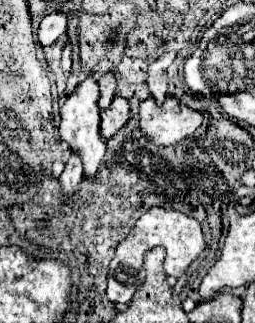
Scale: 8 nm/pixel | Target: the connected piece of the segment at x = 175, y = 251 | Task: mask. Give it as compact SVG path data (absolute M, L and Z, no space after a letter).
M150 208L146 214L142 214L138 218L138 222L132 226L130 234L122 242L118 242L114 258L108 266L106 294L108 294L110 302L120 304L120 306L130 302L130 298L134 296L134 290L144 282L142 254L152 246L164 246L166 248L164 270L166 270L166 274L176 274L176 278L178 278L186 272L190 262L196 260L198 254L204 250L204 236L202 236L200 222L182 214L182 212L164 210L164 208Z

